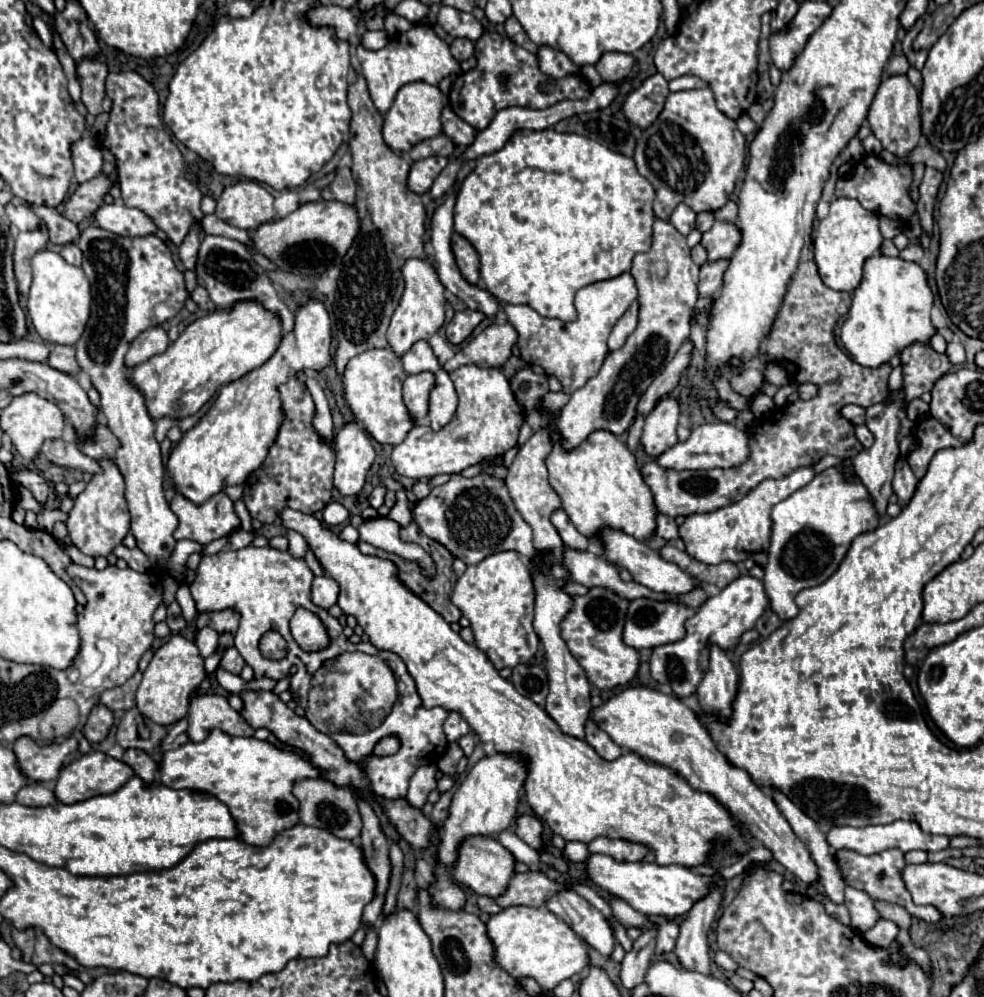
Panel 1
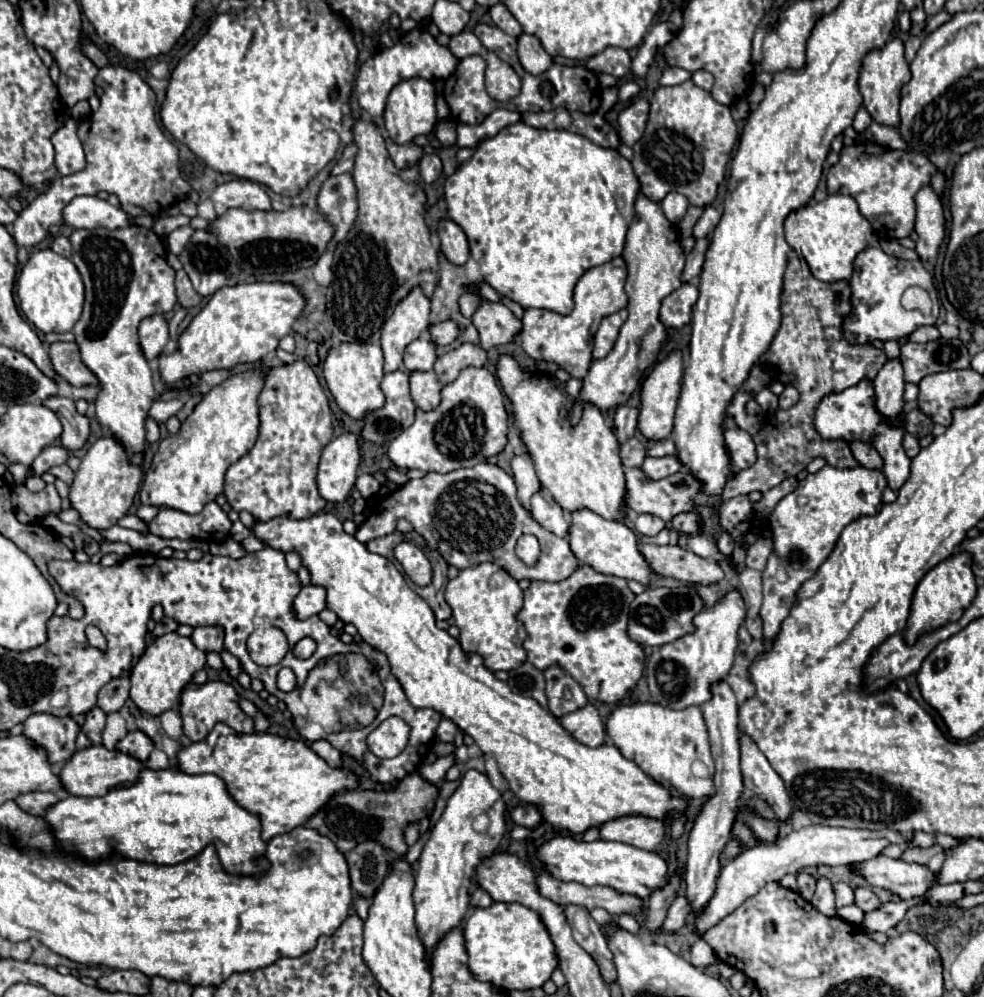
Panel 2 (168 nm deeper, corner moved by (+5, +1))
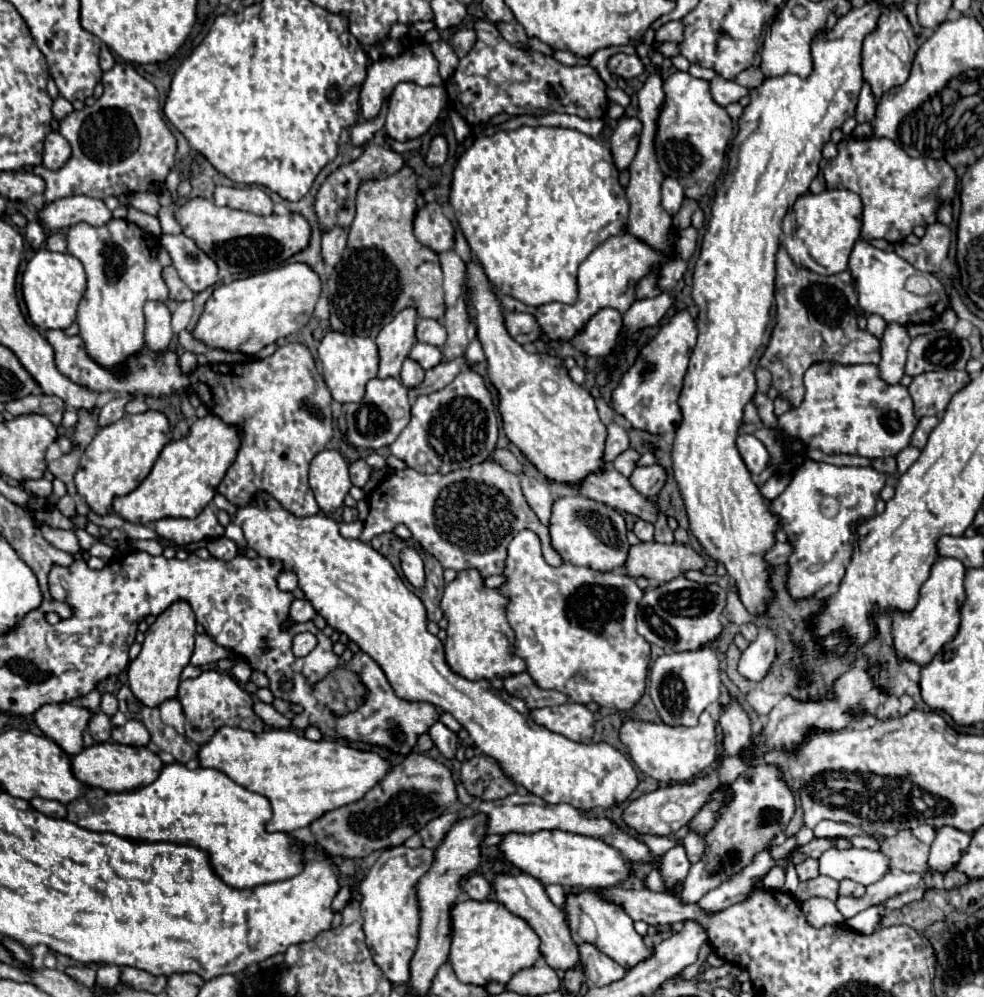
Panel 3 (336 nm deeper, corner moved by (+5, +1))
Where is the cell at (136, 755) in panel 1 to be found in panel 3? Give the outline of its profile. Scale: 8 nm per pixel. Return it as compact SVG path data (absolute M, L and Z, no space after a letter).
M128 720L124 726L112 730L112 740L128 746L146 746L150 742L150 734L140 720Z

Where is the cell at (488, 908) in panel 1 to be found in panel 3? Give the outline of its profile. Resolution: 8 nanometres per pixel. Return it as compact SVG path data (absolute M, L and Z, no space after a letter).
M472 874L472 876L468 876L468 878L464 880L462 892L464 892L464 896L468 896L468 898L472 898L472 900L486 900L488 894L490 894L490 884L486 882L484 876Z

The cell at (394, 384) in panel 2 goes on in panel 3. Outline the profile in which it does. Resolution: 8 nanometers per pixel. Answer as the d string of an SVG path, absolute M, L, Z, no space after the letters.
M374 378L366 384L366 394L360 402L342 404L338 426L340 432L348 438L356 448L372 448L378 450L382 446L390 446L404 426L410 422L410 404L406 396L406 386L398 378Z

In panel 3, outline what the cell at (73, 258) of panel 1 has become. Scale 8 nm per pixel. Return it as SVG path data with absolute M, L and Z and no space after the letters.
M56 232L56 234L48 236L46 248L50 252L66 252L66 236L64 236L64 232Z

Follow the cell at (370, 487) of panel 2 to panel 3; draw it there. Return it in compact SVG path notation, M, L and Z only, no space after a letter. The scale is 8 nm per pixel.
M362 458L350 464L350 480L354 486L362 488L368 482L368 478L370 478L370 466Z

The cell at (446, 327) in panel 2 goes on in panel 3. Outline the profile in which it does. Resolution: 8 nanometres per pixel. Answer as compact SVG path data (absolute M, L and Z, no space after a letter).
M420 318L416 324L416 340L440 348L446 342L446 330L436 320Z

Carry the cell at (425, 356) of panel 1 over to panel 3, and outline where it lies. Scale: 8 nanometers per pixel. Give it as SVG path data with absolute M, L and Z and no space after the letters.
M416 342L416 344L414 344L414 348L410 350L410 358L416 360L424 370L434 368L436 364L440 364L440 362L444 360L442 352L440 352L436 346L432 346L432 344L422 344L422 342Z

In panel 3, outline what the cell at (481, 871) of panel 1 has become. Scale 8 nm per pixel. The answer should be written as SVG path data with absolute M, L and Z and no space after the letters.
M500 874L494 880L494 888L496 888L496 900L502 902L512 914L526 920L528 926L538 934L540 952L542 952L548 966L552 966L554 970L568 970L568 968L572 968L580 962L578 948L570 938L570 930L568 930L568 924L566 924L566 914L550 902L548 894L544 892L542 882L538 882L536 878L532 878L528 874L518 874L518 876Z

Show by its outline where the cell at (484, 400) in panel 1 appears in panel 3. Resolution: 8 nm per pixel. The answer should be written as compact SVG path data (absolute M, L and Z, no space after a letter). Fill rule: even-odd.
M474 370L460 372L444 390L428 396L418 396L412 404L412 418L400 432L398 440L390 446L390 452L406 462L406 466L422 474L448 474L458 468L470 468L484 462L498 440L498 420L494 404L484 380ZM418 452L428 454L426 464L418 464L414 458Z

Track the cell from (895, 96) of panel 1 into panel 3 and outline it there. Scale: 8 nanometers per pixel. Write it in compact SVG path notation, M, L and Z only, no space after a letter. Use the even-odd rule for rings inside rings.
M900 8L890 10L890 12L882 12L880 18L878 18L876 30L870 32L864 38L864 48L862 48L862 72L864 72L864 80L872 86L872 92L874 92L876 98L880 98L892 86L900 86L900 84L904 84L908 80L910 66L912 66L912 60L916 56L916 50L918 50L918 40L916 40L914 28L908 22L906 14ZM898 34L904 34L906 46L900 46Z

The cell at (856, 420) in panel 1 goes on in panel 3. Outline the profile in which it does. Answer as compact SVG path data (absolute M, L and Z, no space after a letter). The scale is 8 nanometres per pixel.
M816 362L804 374L806 394L798 408L790 408L778 418L778 428L784 436L800 438L808 448L822 450L824 454L856 454L875 459L896 456L910 444L910 436L918 424L914 416L912 398L906 386L890 386L880 378L876 364L852 364L842 366L836 362Z

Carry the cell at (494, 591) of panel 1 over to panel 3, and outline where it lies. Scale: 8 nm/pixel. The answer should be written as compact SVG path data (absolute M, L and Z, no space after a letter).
M464 570L446 586L440 608L448 618L444 656L452 672L468 680L492 680L526 670L524 660L514 656L512 650L514 632L506 620L506 604L508 600L500 596L498 590L490 590L482 584L478 570Z

